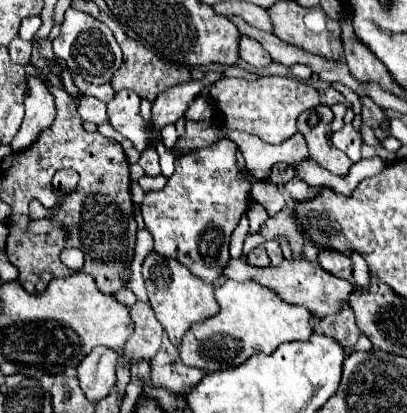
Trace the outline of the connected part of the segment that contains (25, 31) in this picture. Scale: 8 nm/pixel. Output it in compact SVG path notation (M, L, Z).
M26 17L26 21L22 21L20 29L18 29L18 37L24 41L32 41L36 31L40 29L40 17Z

